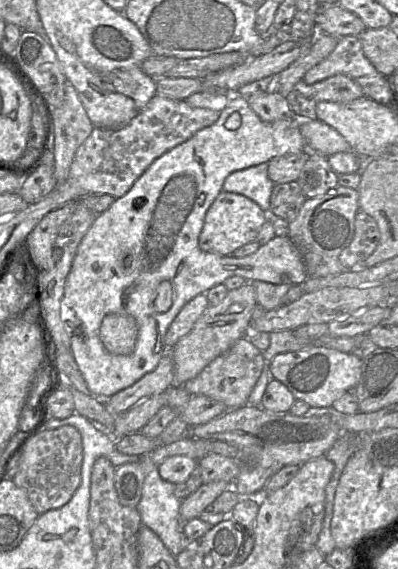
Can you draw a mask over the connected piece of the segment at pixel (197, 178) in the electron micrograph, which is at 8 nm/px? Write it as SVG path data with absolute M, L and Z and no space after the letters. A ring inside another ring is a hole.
M235 92L229 93L230 100L218 119L154 160L126 194L116 198L108 209L97 215L78 245L66 279L60 313L70 338L70 351L90 393L99 399L109 399L156 368L162 357L169 352L164 344L169 326L184 305L197 295L206 294L209 289L223 284L232 276L241 276L246 281L291 285L302 284L308 278L301 254L288 236L275 236L245 257L206 252L198 245L206 212L232 172L268 163L277 156L304 153L307 150L300 132L299 118L264 122L250 108L247 97ZM232 113L238 113L241 117L241 124L236 129L228 129L225 125ZM163 281L171 283L173 301L166 311L159 311L154 309L154 301ZM108 314L126 314L135 319L138 336L131 354L113 355L104 348L99 338L99 328Z

